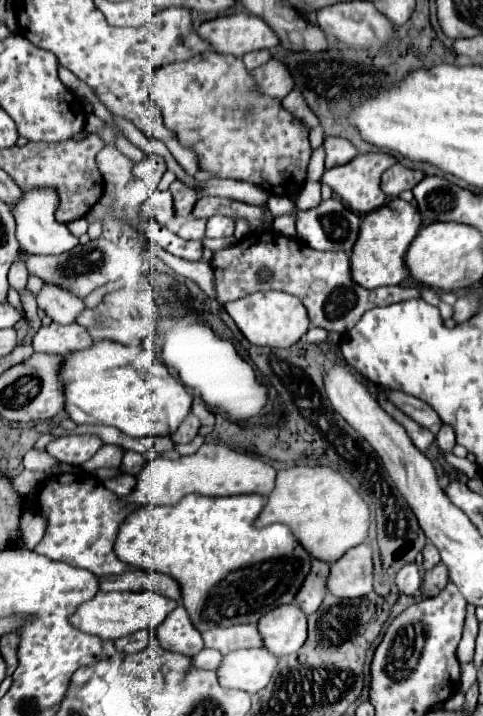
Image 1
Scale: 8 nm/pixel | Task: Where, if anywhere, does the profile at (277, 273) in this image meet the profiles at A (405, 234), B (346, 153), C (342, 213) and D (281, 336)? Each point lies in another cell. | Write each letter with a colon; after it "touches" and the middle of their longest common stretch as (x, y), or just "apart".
A: touches (363, 284)
B: apart
C: touches (319, 250)
D: touches (278, 290)

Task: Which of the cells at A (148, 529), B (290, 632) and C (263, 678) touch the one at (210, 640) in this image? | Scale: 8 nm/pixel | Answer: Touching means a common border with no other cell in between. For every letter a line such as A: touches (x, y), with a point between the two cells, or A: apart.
A: touches (228, 625)
B: touches (261, 634)
C: touches (243, 648)

